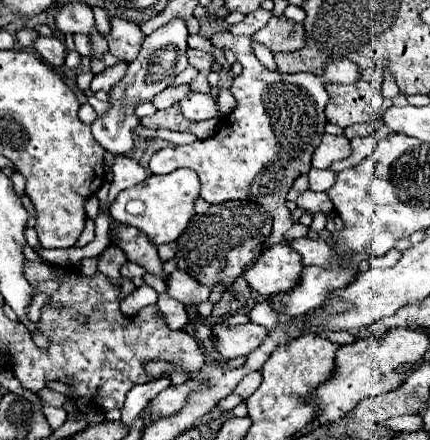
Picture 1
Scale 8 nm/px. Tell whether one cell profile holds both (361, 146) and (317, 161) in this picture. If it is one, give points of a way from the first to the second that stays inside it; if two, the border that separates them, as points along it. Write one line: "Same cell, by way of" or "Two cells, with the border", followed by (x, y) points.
Two cells, with the border (331, 168), (331, 166), (335, 162), (339, 162), (340, 160), (344, 160), (347, 157), (351, 156), (352, 147), (350, 144), (350, 140)

